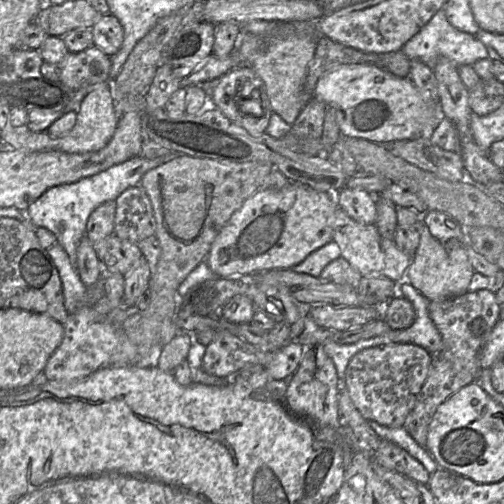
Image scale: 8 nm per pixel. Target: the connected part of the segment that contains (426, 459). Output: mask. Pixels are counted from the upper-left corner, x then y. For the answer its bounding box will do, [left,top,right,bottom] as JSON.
[369,421,439,474]

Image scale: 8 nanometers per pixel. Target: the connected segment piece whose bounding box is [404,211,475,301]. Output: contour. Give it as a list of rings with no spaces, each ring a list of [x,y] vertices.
[[[426,211],[417,213],[419,221],[422,222],[420,243],[404,280],[430,301],[449,299],[468,292],[475,270],[463,244],[455,238],[447,240],[435,238],[425,223]]]

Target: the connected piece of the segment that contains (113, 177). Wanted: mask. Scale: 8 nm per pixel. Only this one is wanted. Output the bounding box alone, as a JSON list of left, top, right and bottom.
[25,153,179,268]

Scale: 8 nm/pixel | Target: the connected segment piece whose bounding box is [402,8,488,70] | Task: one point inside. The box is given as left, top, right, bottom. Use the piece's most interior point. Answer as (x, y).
(438, 38)

